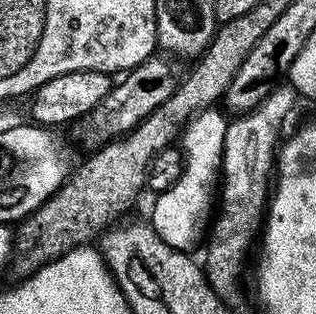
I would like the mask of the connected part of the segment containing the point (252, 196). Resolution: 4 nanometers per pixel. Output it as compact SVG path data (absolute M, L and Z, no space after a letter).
M289 84L275 85L264 97L254 103L249 110L231 117L224 132L224 152L222 153L222 173L220 175L220 201L216 206L216 217L210 228L210 244L204 261L204 273L210 286L219 297L226 298L236 286L236 276L240 272L244 252L248 248L248 238L257 231L263 221L268 205L268 187L272 182L272 171L276 166L276 151L280 145L278 125L290 114L294 106L296 91Z

